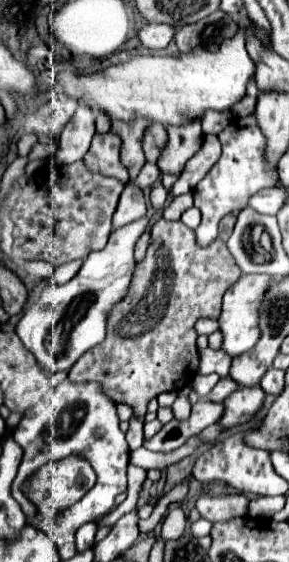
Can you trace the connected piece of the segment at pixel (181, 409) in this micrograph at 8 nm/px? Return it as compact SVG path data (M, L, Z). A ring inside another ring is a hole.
M178 395L174 405L172 405L172 411L174 411L174 417L176 419L188 419L190 415L190 401L186 395Z

